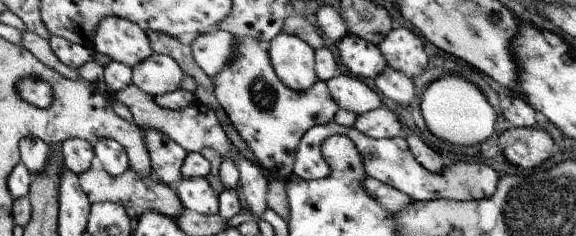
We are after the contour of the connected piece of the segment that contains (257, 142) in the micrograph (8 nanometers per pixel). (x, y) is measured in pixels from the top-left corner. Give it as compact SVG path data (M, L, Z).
M234 35L233 48L230 62L211 78L216 100L266 172L274 179L287 182L293 174L300 138L313 126L334 121L339 106L321 79L304 92L286 86L278 78L268 49L260 40Z

